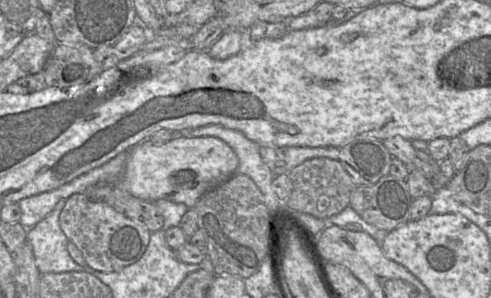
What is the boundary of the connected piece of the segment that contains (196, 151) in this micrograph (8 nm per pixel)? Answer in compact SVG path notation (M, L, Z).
M175 136L171 141L162 145L153 145L144 141L127 152L121 180L114 185L122 185L132 196L145 201L155 202L163 199L183 203L190 209L195 206L204 193L234 175L237 172L238 163L234 150L217 137Z

